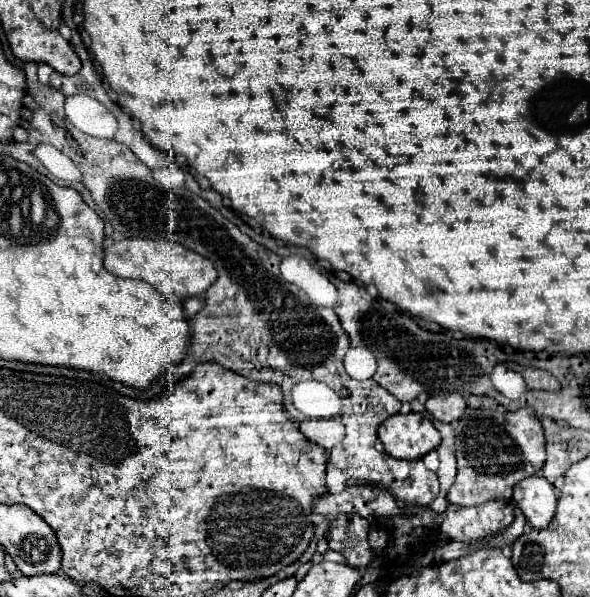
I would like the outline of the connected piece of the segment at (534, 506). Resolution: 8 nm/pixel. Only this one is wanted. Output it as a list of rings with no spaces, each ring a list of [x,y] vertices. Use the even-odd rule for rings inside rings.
[[[541,476],[521,480],[521,484],[513,490],[513,500],[525,514],[531,528],[547,528],[557,510],[557,494]]]

